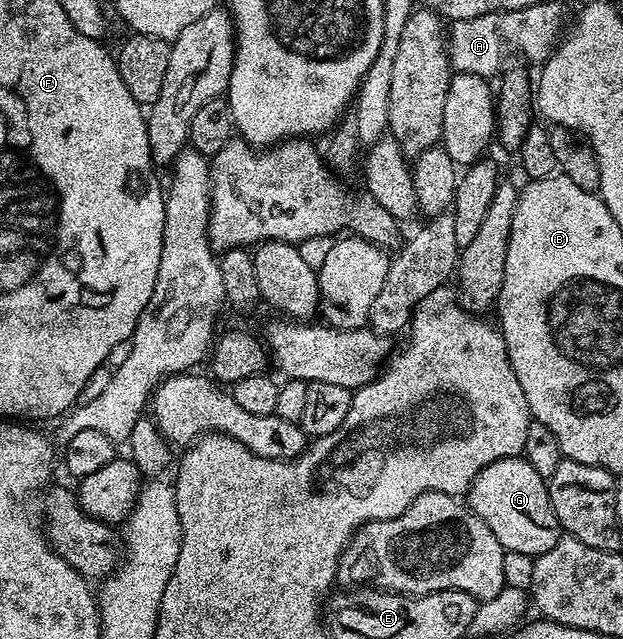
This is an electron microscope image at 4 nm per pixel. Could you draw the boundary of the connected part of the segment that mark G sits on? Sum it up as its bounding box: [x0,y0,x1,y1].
[467,456,563,558]

